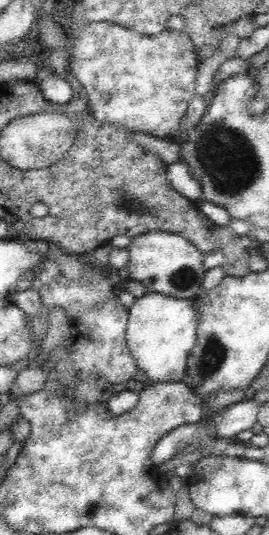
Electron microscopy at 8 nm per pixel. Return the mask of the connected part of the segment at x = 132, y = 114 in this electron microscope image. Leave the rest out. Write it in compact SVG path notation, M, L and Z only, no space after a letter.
M95 22L83 23L83 25L77 25L75 29L72 29L74 37L73 46L73 58L70 59L70 73L78 79L82 85L82 89L88 95L88 113L93 115L95 120L104 122L107 124L113 124L116 126L130 128L131 131L148 133L155 137L174 140L175 138L181 138L184 136L181 131L183 124L183 117L187 113L189 102L196 96L196 75L200 59L198 58L198 51L195 49L194 43L189 35L185 32L165 30L159 33L159 35L148 36L140 34L138 31L133 31L131 28L123 27L118 23L111 22Z

